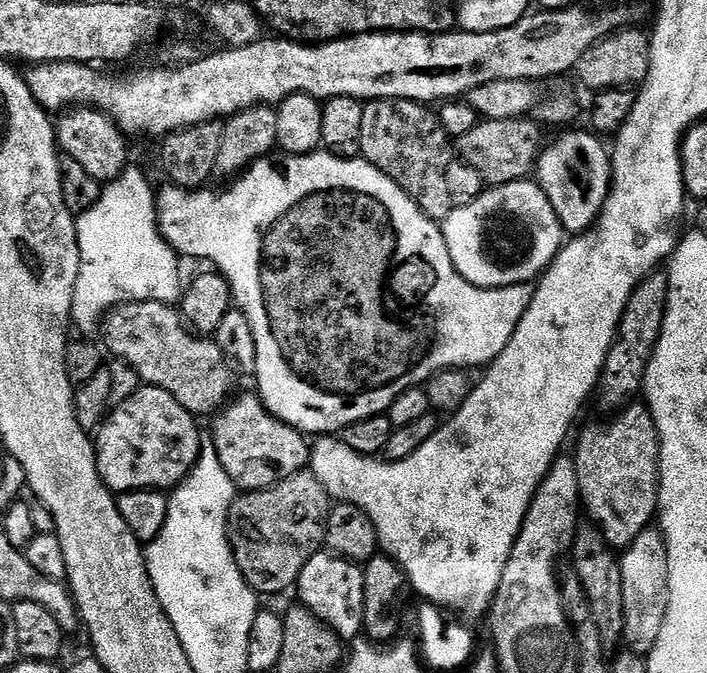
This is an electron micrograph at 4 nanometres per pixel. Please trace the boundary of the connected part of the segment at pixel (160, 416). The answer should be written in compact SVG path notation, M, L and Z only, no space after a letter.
M151 386L139 387L136 392L115 406L117 408L109 414L108 421L100 432L100 440L98 436L95 441L96 461L104 483L116 494L134 492L138 488L175 489L177 484L182 483L192 473L196 459L200 456L202 441L200 441L200 428L196 425L197 417L188 412L165 388Z

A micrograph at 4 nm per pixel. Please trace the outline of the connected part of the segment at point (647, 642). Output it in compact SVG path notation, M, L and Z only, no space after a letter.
M650 526L620 556L622 570L622 596L624 598L624 636L640 650L651 649L662 626L668 609L668 539L659 527Z

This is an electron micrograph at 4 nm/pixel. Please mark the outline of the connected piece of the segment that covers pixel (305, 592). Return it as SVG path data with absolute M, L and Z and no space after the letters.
M321 550L313 554L306 566L302 566L298 581L301 598L299 601L305 607L311 608L320 620L327 621L348 642L355 641L360 627L366 624L364 573L365 569L357 561L331 550Z

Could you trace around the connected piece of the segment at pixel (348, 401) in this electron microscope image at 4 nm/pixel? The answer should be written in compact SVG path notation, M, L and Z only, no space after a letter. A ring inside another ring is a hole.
M317 150L307 154L280 154L277 160L272 159L255 160L229 183L232 185L225 192L215 192L212 186L204 186L199 190L185 190L179 186L164 189L161 187L158 192L162 231L168 243L181 257L193 256L196 260L213 260L217 264L213 265L221 273L232 278L244 267L246 275L260 276L260 288L264 291L264 312L268 315L272 336L284 355L274 357L268 368L260 366L254 372L257 382L260 383L258 395L272 415L285 420L305 434L336 434L362 418L387 413L398 394L423 385L438 372L444 372L448 368L476 370L479 364L488 366L500 357L502 350L512 341L518 322L530 306L534 291L531 283L528 285L514 282L505 288L479 288L466 282L466 278L458 274L450 258L443 227L428 216L391 176L363 158L345 158L328 150ZM248 252L260 252L260 264L248 264Z

